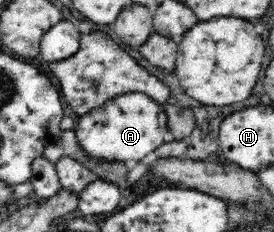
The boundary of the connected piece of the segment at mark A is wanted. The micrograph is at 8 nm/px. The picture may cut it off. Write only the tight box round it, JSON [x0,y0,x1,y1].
[75,92,167,165]

